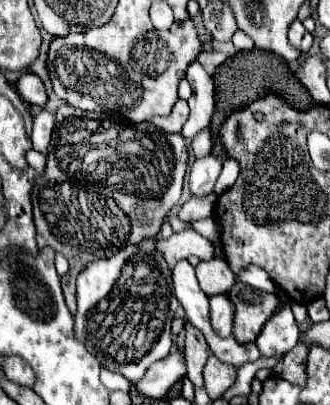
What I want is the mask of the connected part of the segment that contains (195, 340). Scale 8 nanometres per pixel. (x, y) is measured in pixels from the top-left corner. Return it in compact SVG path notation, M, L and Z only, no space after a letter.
M184 318L184 330L186 330L184 354L186 354L188 378L192 380L194 388L198 388L198 386L202 386L202 368L204 368L204 362L210 352L208 352L208 344L206 344L202 332L196 330L196 326L192 326L186 318Z

